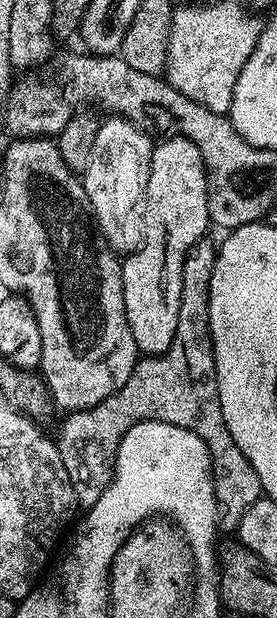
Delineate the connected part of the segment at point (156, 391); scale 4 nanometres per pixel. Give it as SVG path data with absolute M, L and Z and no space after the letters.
M196 240L184 259L178 326L168 351L158 356L137 359L130 378L126 378L123 386L110 394L110 398L81 412L69 411L60 429L54 432L56 449L58 454L62 454L62 466L66 466L70 486L74 486L74 498L81 509L92 508L94 502L98 502L102 490L112 481L116 451L126 430L143 420L182 426L206 442L216 478L218 512L224 515L226 527L235 529L250 506L261 499L260 478L234 438L230 438L230 430L226 430L222 406L218 402L218 382L210 334L210 274L214 270L218 248L210 240Z

